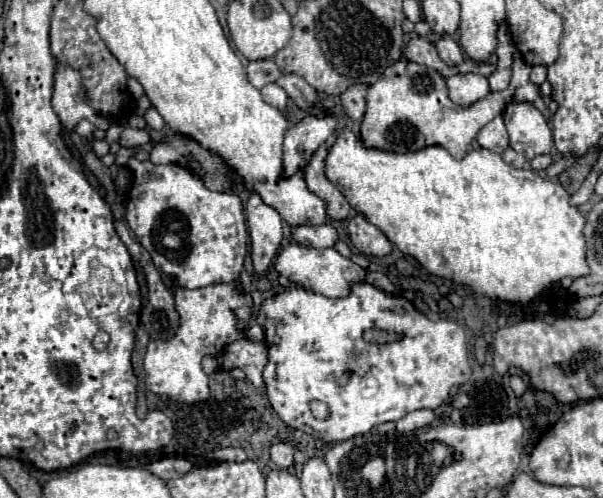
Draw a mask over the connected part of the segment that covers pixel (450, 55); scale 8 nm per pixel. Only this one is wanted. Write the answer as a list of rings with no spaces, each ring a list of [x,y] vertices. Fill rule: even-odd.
[[[441,37],[437,43],[437,53],[439,57],[449,65],[449,67],[457,67],[463,61],[463,49],[459,47],[459,43],[451,37]]]

